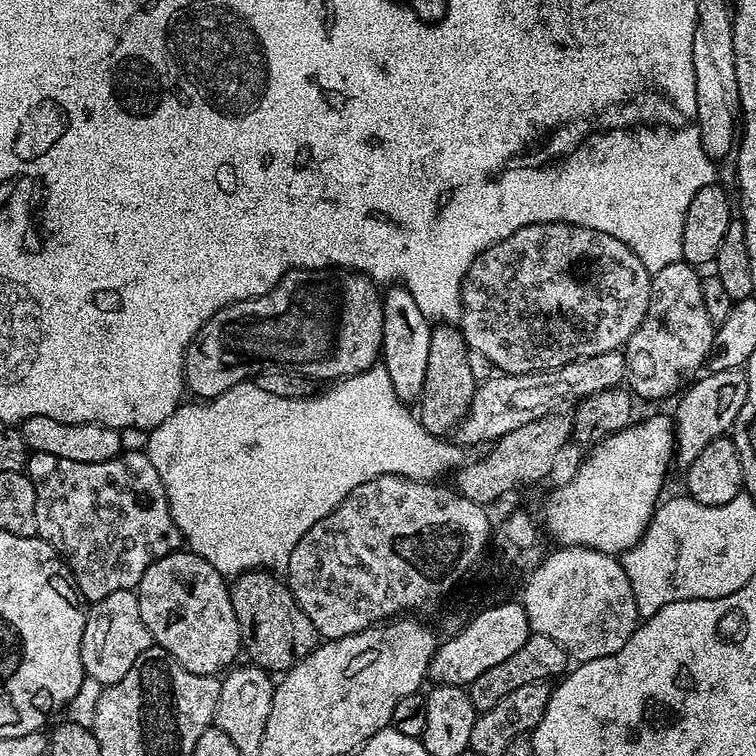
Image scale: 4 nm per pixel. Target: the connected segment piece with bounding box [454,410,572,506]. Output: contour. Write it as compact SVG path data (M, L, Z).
M557 410L534 422L526 422L526 426L518 426L518 430L510 430L510 434L495 441L487 449L489 452L485 454L484 460L473 459L459 469L454 476L455 491L476 504L492 506L499 496L504 496L523 484L534 484L546 479L551 474L560 451L571 440L572 418L567 411Z

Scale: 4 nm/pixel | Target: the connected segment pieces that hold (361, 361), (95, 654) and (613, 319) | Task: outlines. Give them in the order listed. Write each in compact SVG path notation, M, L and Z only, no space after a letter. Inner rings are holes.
M291 269L266 294L219 308L209 320L205 320L192 341L192 347L183 353L185 389L196 395L193 397L210 401L226 390L245 383L259 368L277 368L297 372L299 376L313 381L335 382L346 376L357 376L377 363L381 359L384 313L381 289L373 281L351 270L325 275L328 277L321 284L316 284L312 276L315 275L309 269Z
M118 590L110 598L95 601L84 617L84 633L80 647L80 661L85 676L94 678L107 686L126 678L130 666L138 662L138 654L153 647L154 641L148 633L146 622L142 622L142 610L138 610L135 591Z
M531 224L514 234L510 234L510 238L490 246L482 255L474 258L474 262L470 266L470 270L466 270L462 282L462 294L460 295L462 311L458 327L460 333L464 335L464 340L469 349L482 354L482 358L486 358L489 365L501 373L517 376L531 372L550 372L575 360L590 358L594 354L606 354L623 349L634 334L634 330L640 328L642 318L648 309L651 293L652 276L646 270L646 266L642 266L638 254L634 254L634 250L630 250L630 246L618 242L618 238L614 238L610 234L602 234L598 230L590 230L573 224Z

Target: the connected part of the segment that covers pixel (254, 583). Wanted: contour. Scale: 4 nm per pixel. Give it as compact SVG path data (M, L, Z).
M268 570L244 572L231 581L230 591L234 614L238 618L240 627L240 643L246 656L248 652L247 659L269 674L283 674L293 668L301 658L310 655L316 649L318 637L314 630L314 622L310 622L310 618L306 618L306 614L302 614L287 583L283 579L275 580L272 576L275 575Z

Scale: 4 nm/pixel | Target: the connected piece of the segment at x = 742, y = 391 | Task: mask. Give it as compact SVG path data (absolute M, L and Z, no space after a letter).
M744 368L734 370L718 370L704 374L701 380L693 379L683 389L682 395L675 401L674 427L676 430L675 459L687 466L714 442L714 438L728 436L736 424L738 410L742 410L742 402L746 402L746 384L748 373Z

